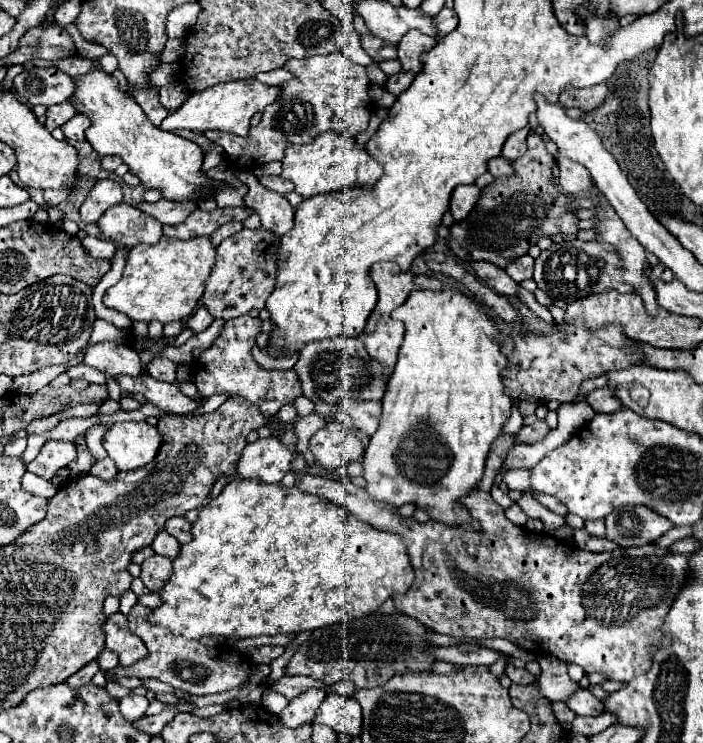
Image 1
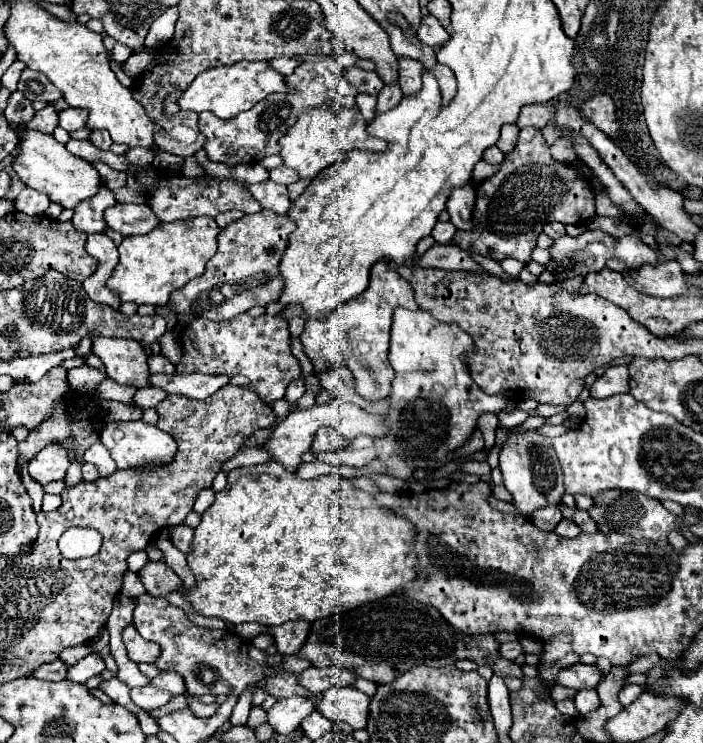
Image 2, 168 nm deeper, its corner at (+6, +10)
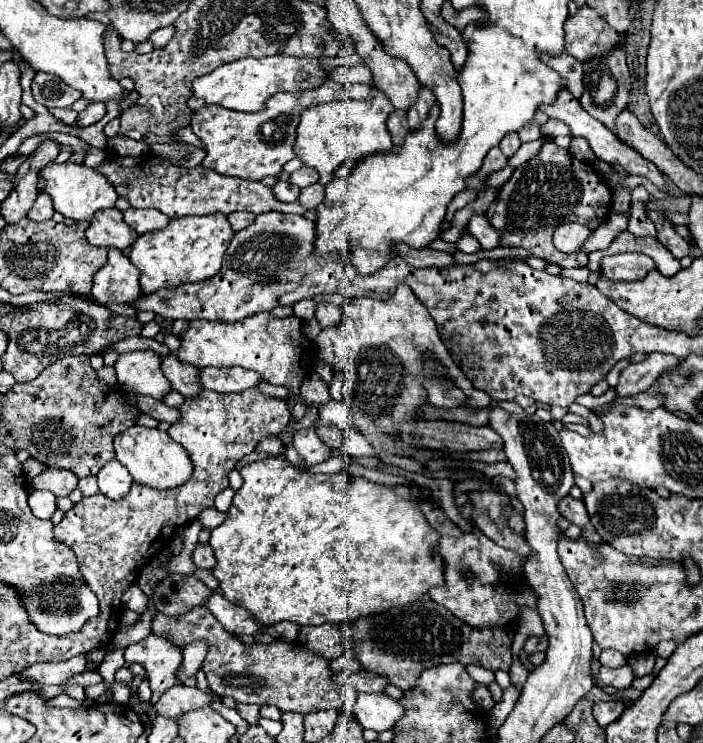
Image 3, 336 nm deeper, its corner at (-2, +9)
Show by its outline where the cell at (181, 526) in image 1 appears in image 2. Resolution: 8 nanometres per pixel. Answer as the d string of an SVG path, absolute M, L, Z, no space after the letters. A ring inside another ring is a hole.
M184 523L172 527L172 543L174 543L182 553L188 553L188 551L190 551L192 535L194 535L194 529L188 527L188 525L184 525Z

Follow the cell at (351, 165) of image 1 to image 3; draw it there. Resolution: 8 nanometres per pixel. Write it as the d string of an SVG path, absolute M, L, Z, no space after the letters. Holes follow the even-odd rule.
M372 86L372 92L364 100L338 100L328 104L316 104L302 112L298 124L296 138L296 156L310 168L318 170L320 184L328 184L334 180L334 170L338 166L350 163L353 168L358 160L368 154L388 152L392 148L392 138L386 128L388 114L392 114L392 102L384 96L384 92Z

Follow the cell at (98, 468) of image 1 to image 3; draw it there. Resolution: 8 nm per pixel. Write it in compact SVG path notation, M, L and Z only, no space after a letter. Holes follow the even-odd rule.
M86 476L78 482L78 488L82 492L82 496L94 496L98 492L98 484L96 484L96 476Z

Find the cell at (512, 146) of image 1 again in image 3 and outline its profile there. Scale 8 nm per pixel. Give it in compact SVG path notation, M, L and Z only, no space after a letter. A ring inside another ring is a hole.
M510 132L510 134L506 134L504 138L502 138L502 142L500 142L500 150L504 152L504 156L508 156L508 158L512 158L514 154L516 154L516 150L520 148L520 138L518 138L518 134L516 132Z

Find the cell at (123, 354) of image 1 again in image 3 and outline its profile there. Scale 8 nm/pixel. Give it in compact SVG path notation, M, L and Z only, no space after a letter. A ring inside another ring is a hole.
M152 350L120 354L114 366L118 372L120 388L124 392L144 394L162 400L168 392L172 392L172 386L160 368L160 362L162 358Z

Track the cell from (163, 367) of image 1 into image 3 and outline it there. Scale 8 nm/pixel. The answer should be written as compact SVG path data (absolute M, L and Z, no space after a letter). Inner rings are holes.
M170 354L162 360L162 370L172 388L184 398L196 398L196 394L200 394L200 370L196 370L196 366L188 366L186 362L180 362L174 354Z

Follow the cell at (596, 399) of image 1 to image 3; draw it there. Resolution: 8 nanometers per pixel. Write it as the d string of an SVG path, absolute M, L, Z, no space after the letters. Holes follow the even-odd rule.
M648 354L642 362L632 362L628 368L622 370L620 382L616 386L618 396L634 396L642 390L650 388L664 370L678 366L680 360L672 358L670 354Z

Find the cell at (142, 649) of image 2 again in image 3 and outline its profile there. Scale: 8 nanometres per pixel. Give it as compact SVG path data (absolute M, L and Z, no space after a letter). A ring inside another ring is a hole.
M150 634L148 638L144 638L136 644L130 644L124 652L124 658L126 658L126 662L142 664L146 670L146 678L152 688L148 716L150 720L154 720L156 698L160 698L160 694L164 690L178 684L176 670L180 668L180 662L182 662L182 650L172 642L168 642L164 638L156 638L156 634Z

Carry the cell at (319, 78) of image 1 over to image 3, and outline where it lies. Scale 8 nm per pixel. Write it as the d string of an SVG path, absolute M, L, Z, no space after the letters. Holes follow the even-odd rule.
M328 80L312 90L280 92L270 98L270 104L266 108L252 114L228 110L224 106L204 104L194 112L190 122L192 132L202 140L202 144L208 150L202 166L224 176L236 176L252 182L260 182L266 176L280 176L282 166L288 160L296 158L294 142L296 142L296 126L300 120L300 112L314 104L344 100L346 98L344 88L346 88L344 84Z

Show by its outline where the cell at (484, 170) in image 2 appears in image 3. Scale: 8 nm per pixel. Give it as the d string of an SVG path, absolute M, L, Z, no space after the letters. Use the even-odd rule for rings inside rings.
M538 138L538 140L534 140L534 142L522 144L522 146L520 146L520 150L518 150L510 160L508 160L508 164L510 164L510 166L520 166L520 164L528 162L530 158L534 158L534 156L538 154L538 150L540 150L542 142L544 142L544 138Z

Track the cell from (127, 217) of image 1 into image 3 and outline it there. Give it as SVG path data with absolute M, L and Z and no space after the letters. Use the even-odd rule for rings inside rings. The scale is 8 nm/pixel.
M128 208L124 212L124 222L136 230L138 234L146 234L152 230L160 230L166 228L170 218L166 214L162 214L160 210L138 210L138 208Z

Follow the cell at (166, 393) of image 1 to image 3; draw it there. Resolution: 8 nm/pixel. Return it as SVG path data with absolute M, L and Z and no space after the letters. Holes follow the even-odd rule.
M240 366L232 368L204 368L200 376L202 388L216 392L242 392L248 388L256 388L260 382L260 374L254 370L244 370Z

